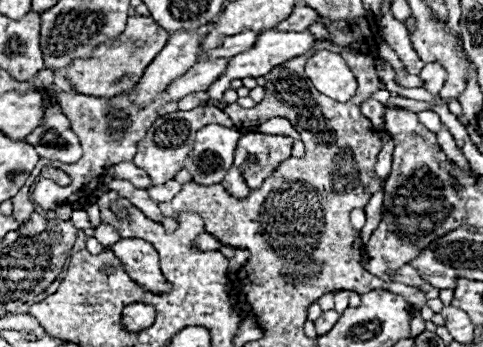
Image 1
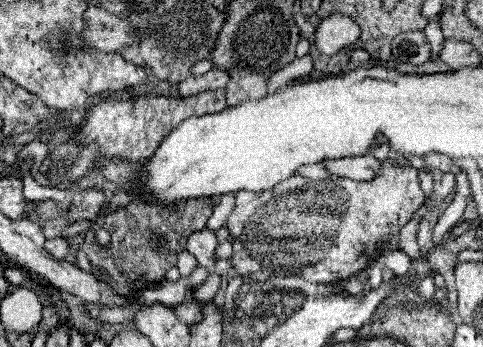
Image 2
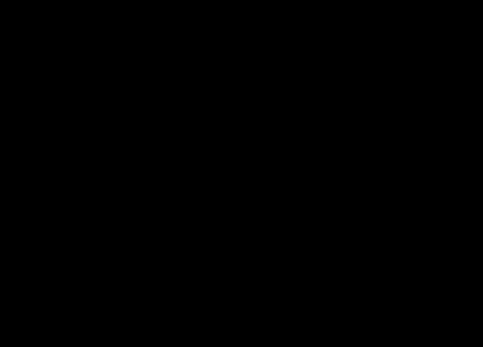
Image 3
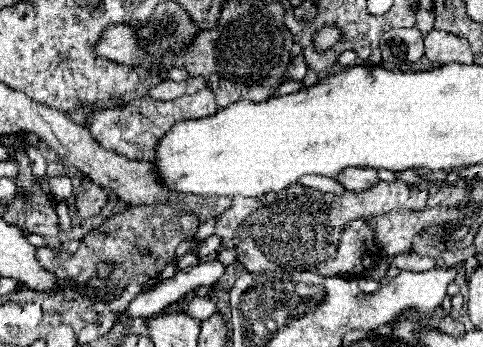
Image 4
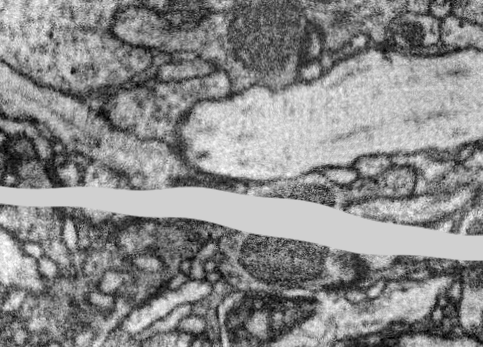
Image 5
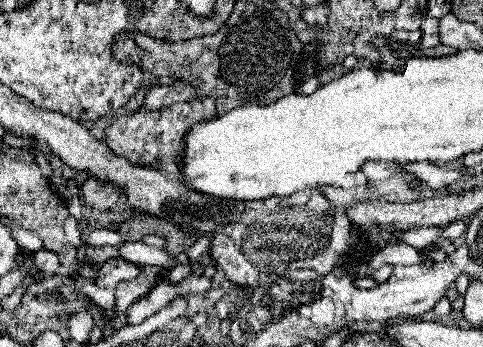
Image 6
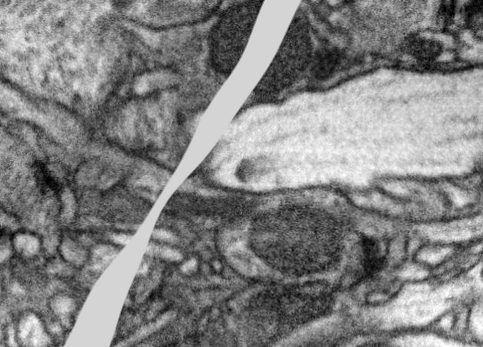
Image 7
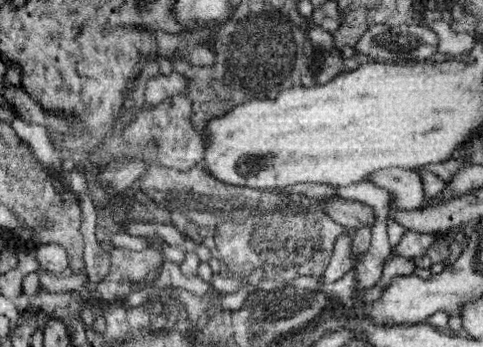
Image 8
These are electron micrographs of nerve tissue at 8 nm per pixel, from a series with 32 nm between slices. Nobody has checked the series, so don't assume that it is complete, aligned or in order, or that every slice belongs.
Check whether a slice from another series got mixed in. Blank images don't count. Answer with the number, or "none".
1

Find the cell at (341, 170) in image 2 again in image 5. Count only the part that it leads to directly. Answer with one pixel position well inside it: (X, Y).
(371, 167)

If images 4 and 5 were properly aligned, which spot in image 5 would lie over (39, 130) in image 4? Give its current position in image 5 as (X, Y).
(45, 117)

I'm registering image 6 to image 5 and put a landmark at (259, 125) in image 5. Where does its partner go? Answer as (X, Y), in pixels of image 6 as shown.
(248, 140)

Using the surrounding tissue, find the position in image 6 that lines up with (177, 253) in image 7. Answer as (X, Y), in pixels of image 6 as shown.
(170, 260)

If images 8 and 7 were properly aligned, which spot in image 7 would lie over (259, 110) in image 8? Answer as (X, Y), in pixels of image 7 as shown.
(266, 112)

